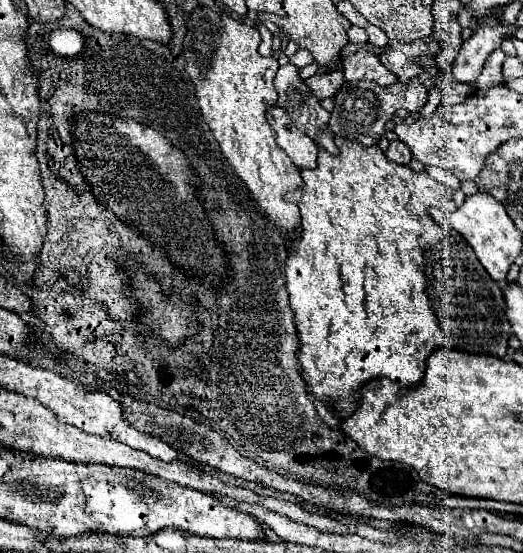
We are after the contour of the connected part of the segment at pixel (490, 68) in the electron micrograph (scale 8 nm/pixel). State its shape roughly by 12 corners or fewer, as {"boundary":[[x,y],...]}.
{"boundary":[[496,48],[482,68],[480,90],[502,84],[502,62],[506,54]]}

